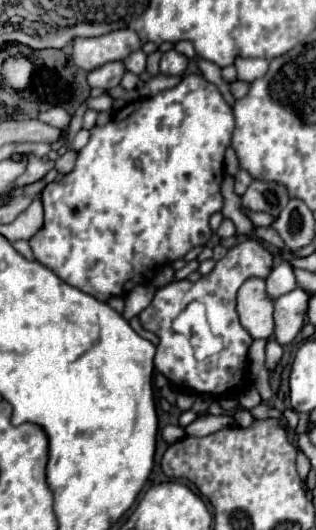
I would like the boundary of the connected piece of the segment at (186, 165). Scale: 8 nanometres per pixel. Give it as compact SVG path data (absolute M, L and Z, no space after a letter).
M201 74L183 76L181 82L171 90L163 90L157 96L151 96L147 100L129 102L119 112L115 112L113 120L107 126L101 126L101 128L95 126L93 128L91 140L79 152L75 168L69 174L63 174L61 180L55 180L55 182L51 182L43 188L41 202L43 202L43 210L45 210L45 222L39 228L39 232L29 240L35 260L39 260L47 268L51 268L67 284L83 290L85 294L95 296L101 302L107 302L111 296L121 296L123 298L135 286L147 284L153 278L153 274L159 270L159 266L167 266L167 264L173 264L175 260L181 260L191 248L203 246L211 238L209 218L211 218L211 214L215 214L223 208L223 196L221 196L219 186L221 186L221 180L223 180L223 158L225 158L225 150L231 146L233 128L235 128L235 120L233 120L231 106L223 100L217 86L207 82Z

